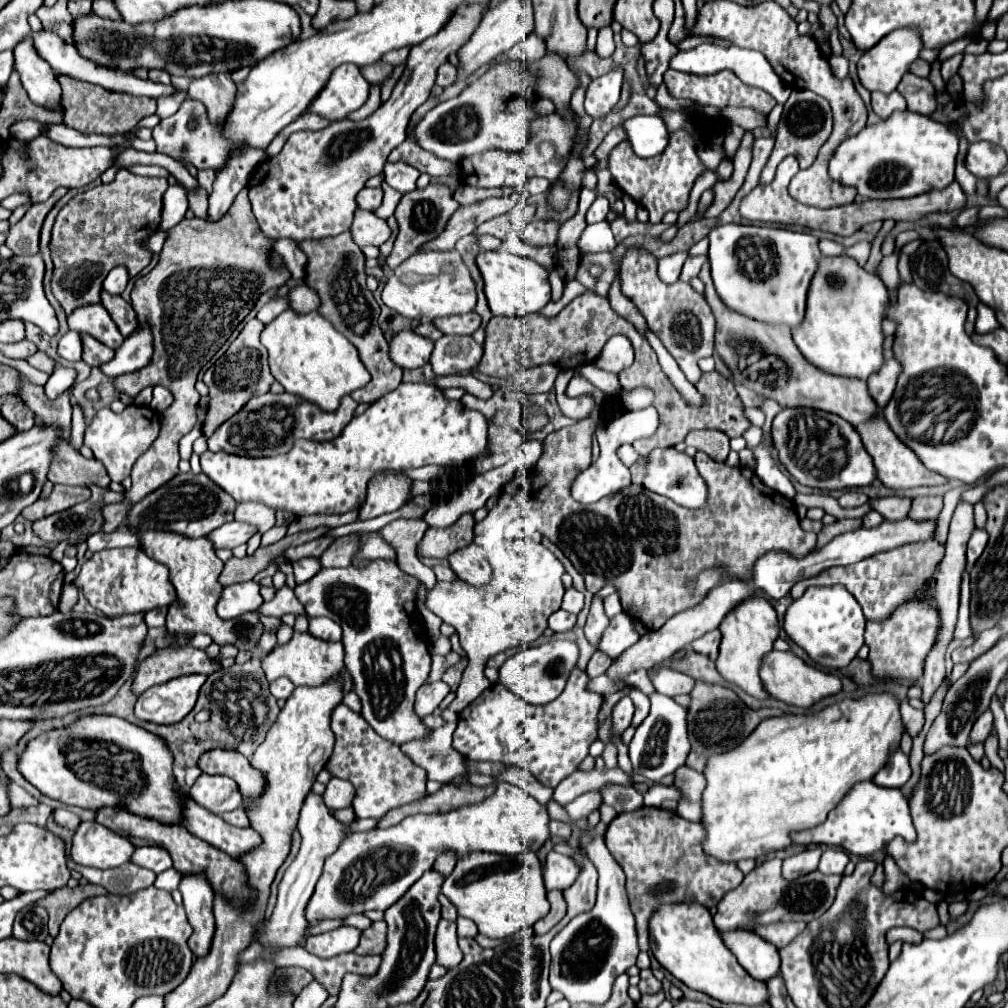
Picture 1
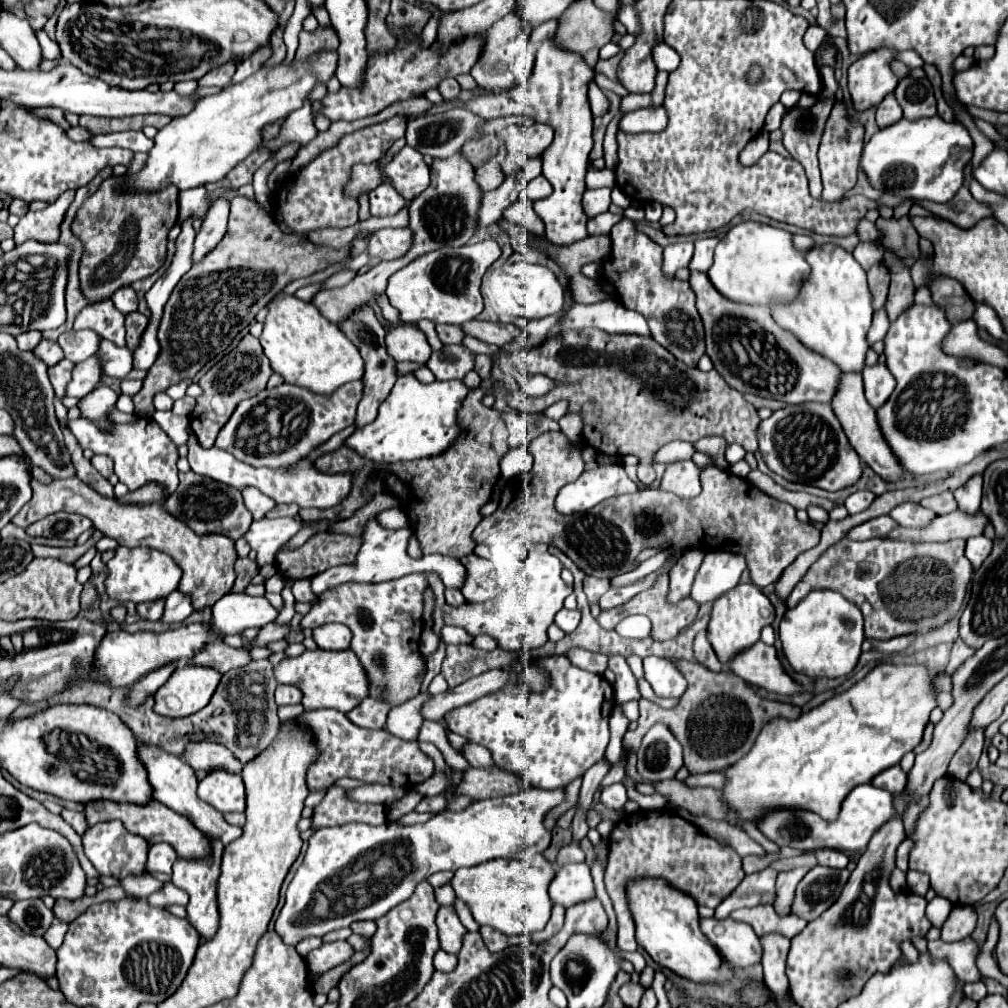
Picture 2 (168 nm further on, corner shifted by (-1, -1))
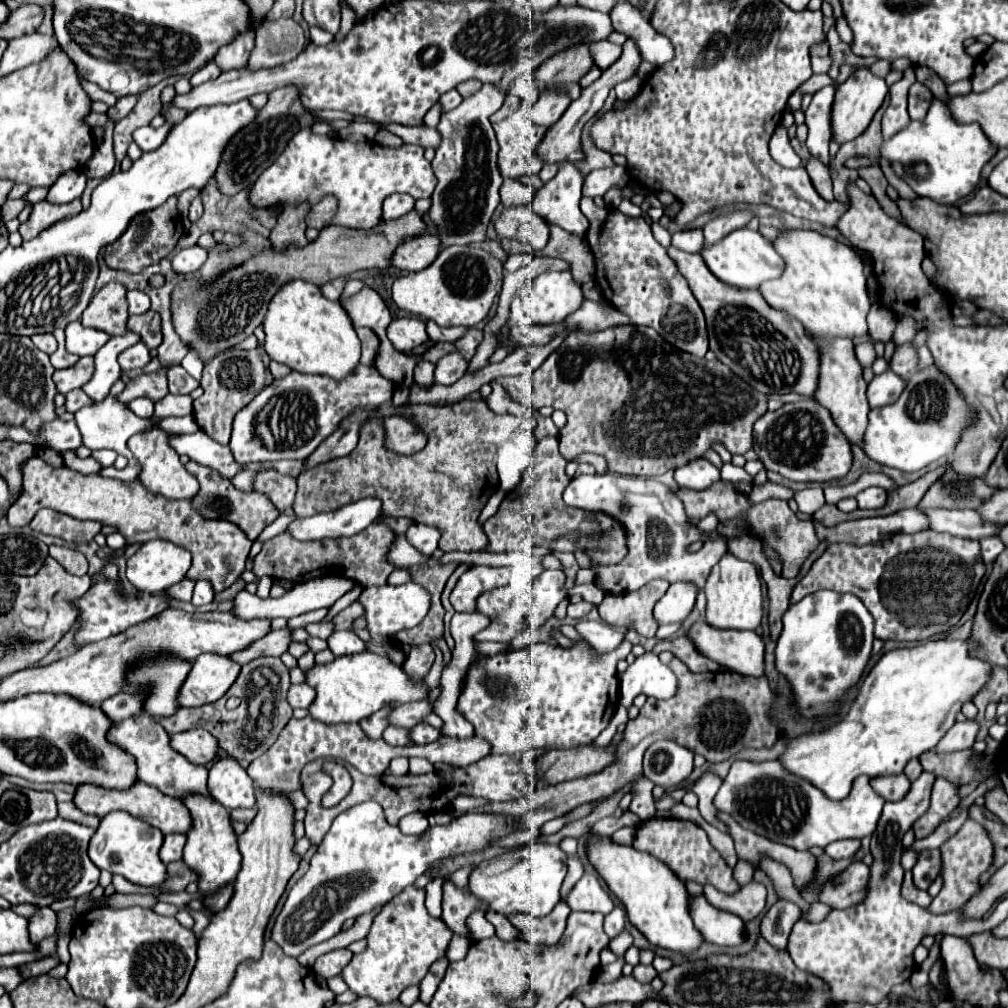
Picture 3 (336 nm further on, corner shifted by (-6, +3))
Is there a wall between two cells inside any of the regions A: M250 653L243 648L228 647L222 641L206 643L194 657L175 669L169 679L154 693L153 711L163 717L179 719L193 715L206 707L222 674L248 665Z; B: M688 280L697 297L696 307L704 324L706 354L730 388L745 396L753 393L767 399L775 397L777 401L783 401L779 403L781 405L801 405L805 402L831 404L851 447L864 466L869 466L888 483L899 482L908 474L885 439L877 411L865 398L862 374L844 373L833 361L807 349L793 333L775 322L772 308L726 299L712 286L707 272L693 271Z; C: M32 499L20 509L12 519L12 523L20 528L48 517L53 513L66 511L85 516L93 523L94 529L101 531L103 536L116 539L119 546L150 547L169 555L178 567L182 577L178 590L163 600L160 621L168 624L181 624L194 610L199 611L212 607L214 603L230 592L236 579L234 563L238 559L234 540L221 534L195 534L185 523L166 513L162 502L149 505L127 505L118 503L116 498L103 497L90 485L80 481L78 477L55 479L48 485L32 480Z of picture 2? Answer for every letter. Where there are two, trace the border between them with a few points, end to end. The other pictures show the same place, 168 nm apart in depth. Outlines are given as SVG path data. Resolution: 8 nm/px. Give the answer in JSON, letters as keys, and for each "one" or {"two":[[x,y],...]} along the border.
{"A":{"two":[[185,663],[210,666],[222,673]]},"B":{"two":[[844,373],[839,379],[839,387],[832,398],[831,404]]},"C":{"two":[[178,590],[189,598],[193,610]]}}

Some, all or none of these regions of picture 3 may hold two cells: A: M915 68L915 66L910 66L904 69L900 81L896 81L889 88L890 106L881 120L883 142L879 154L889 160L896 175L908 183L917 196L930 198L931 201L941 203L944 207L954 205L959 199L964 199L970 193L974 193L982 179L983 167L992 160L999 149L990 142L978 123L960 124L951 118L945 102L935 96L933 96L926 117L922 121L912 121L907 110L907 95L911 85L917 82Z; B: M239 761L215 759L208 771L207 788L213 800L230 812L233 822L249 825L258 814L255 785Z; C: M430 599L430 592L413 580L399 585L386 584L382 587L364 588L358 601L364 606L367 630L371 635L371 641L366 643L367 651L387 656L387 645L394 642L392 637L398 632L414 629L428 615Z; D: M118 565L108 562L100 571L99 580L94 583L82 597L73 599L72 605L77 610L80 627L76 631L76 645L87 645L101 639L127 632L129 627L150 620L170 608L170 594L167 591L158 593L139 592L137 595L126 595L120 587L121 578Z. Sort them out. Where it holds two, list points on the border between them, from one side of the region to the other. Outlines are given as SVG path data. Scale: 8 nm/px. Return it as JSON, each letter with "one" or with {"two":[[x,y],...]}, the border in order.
{"A":{"two":[[911,120],[898,132],[883,141]]},"B":{"two":[[255,806],[234,807],[229,811]]},"C":"one","D":"one"}

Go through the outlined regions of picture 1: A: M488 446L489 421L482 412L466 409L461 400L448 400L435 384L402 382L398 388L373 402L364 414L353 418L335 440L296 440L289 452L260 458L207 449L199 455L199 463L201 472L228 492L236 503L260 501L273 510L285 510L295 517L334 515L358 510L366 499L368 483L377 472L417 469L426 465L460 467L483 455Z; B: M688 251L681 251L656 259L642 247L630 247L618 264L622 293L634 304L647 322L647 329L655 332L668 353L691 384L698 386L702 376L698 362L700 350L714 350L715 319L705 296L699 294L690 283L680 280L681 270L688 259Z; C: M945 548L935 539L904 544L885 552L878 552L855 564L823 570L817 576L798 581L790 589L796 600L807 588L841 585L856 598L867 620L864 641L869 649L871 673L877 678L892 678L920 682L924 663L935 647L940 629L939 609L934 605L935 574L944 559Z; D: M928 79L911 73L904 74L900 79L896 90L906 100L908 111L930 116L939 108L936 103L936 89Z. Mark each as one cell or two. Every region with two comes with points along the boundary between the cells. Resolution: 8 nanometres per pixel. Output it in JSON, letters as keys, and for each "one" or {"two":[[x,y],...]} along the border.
{"A":"one","B":{"two":[[659,259],[656,268],[657,275],[663,281],[670,283],[679,279]]},"C":{"two":[[933,604],[918,598],[906,600],[885,619],[878,622],[867,621]]},"D":"one"}

